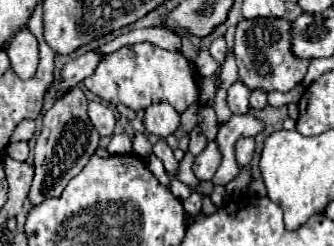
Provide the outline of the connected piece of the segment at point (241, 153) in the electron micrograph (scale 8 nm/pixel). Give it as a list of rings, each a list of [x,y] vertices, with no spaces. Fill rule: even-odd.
[[[240,138],[236,142],[236,160],[240,166],[248,166],[254,154],[254,146],[248,146],[248,138]]]

